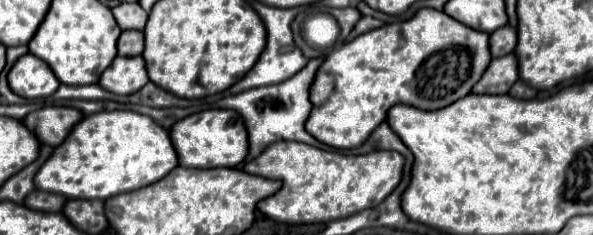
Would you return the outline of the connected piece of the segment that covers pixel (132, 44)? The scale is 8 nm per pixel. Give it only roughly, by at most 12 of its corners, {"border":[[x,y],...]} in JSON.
{"border":[[141,30],[123,32],[119,56],[139,56],[145,46]]}

